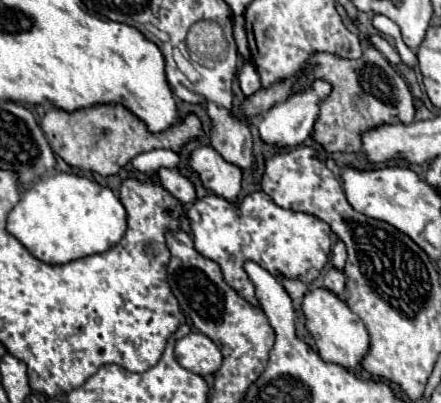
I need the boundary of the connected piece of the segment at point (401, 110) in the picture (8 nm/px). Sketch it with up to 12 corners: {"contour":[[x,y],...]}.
{"contour":[[377,48],[359,60],[313,54],[333,82],[313,136],[359,152],[363,132],[411,124],[407,82]]}

